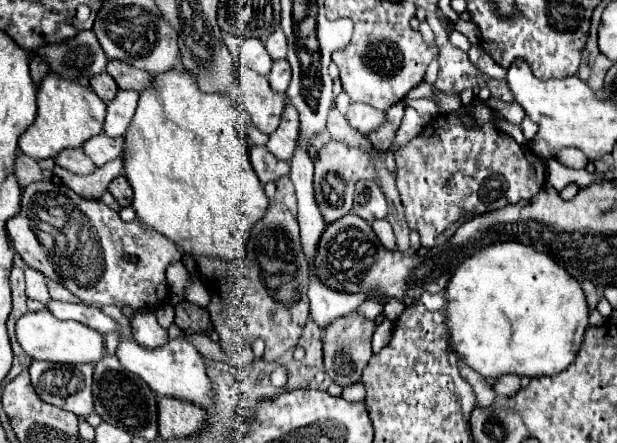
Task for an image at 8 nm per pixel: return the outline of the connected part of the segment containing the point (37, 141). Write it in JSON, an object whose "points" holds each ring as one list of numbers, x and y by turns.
{"points":[[48,74,38,86,38,114,34,124,20,136,18,146,24,154,42,160,54,158,58,150,82,146,86,140,102,132,106,118,106,104,102,98,88,86,80,82,72,82,68,78,60,78,56,74]]}

